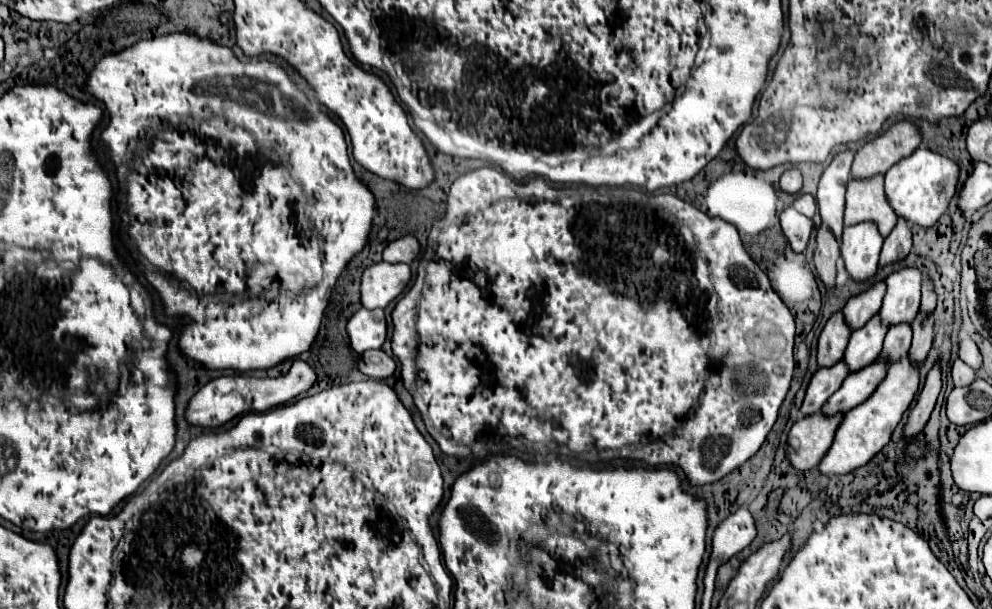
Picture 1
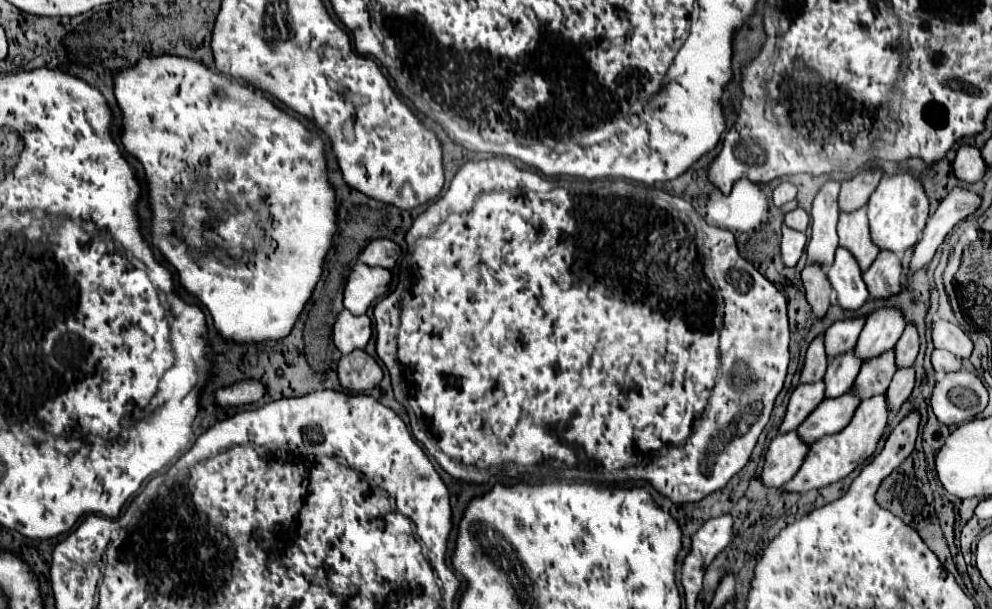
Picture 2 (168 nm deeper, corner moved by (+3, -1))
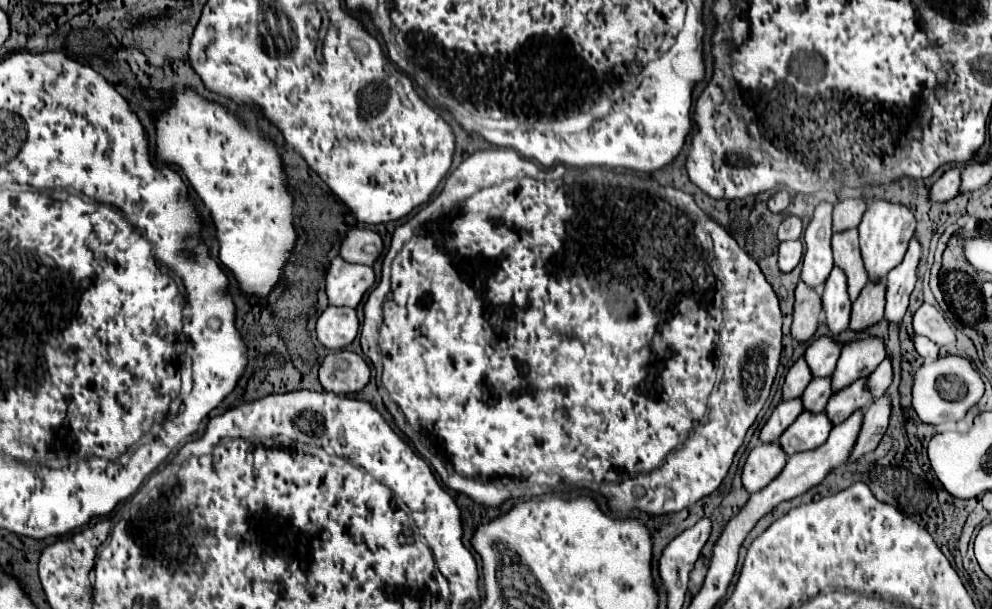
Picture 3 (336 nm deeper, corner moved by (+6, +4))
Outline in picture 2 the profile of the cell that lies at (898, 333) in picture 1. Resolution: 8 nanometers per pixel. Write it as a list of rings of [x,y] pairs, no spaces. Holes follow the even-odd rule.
[[[888,349],[888,353],[880,357],[872,357],[872,361],[864,361],[862,369],[854,381],[854,387],[862,399],[868,399],[872,395],[884,393],[892,381],[892,375],[896,371],[896,357],[894,349]]]

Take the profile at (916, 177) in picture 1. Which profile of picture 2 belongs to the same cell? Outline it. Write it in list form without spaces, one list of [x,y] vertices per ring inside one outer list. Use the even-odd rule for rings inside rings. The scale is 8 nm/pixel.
[[[912,173],[888,175],[880,181],[880,185],[876,187],[876,191],[868,201],[872,241],[876,241],[880,249],[902,253],[904,249],[912,247],[920,239],[928,215],[930,215],[930,199],[924,191],[924,185],[918,181],[918,177],[914,177]]]

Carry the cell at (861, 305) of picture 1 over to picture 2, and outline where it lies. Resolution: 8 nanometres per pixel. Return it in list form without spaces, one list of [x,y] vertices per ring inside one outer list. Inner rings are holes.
[[[866,317],[842,319],[842,321],[832,323],[826,329],[826,335],[824,335],[826,343],[824,345],[826,345],[826,353],[828,353],[830,359],[856,347],[856,341],[858,341],[860,329],[864,327],[864,321],[866,321]]]

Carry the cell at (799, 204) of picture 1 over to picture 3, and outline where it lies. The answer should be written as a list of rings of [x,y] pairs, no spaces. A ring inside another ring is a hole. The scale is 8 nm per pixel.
[[[787,216],[781,226],[779,226],[779,232],[777,232],[777,238],[781,242],[785,240],[799,240],[801,238],[801,232],[803,232],[803,224],[801,224],[801,218],[797,216]]]

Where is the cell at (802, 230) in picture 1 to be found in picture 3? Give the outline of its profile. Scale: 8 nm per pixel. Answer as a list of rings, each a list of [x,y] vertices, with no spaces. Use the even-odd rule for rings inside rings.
[[[799,240],[781,242],[781,246],[779,246],[779,270],[791,272],[799,264],[801,252],[803,252],[803,246]]]

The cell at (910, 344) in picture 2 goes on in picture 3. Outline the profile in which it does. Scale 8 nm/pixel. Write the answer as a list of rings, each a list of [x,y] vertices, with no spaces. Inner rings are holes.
[[[883,360],[883,362],[877,366],[877,370],[867,378],[867,382],[865,382],[865,390],[869,390],[875,398],[879,398],[879,396],[885,394],[887,386],[891,384],[891,380],[893,380],[891,362],[889,362],[889,360]]]

